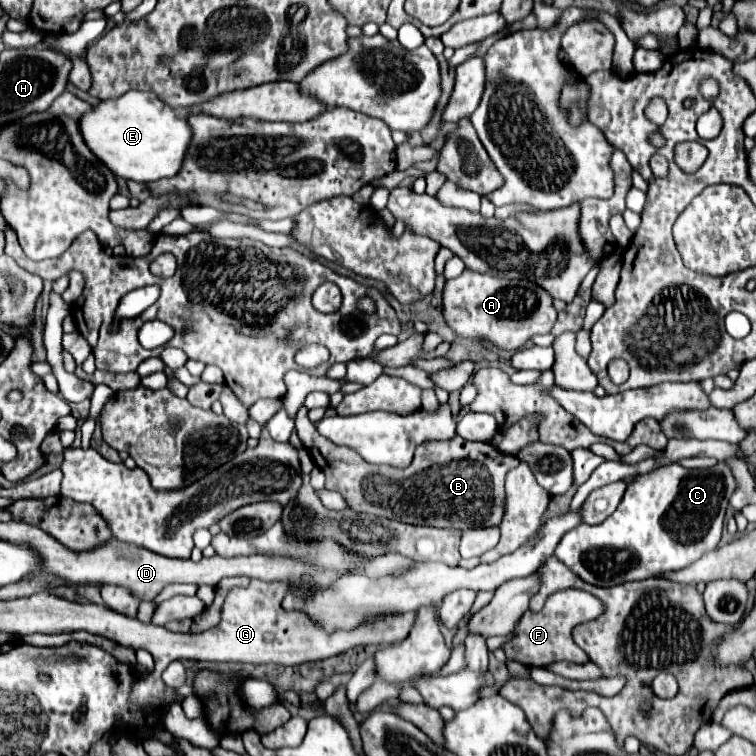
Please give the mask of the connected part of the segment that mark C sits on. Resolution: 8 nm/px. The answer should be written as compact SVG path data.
M678 463L664 465L652 473L636 477L628 485L618 509L606 521L594 527L578 525L570 529L560 539L554 555L582 581L598 587L612 587L626 581L642 581L668 571L684 569L686 565L698 561L698 557L702 557L710 549L718 547L724 527L724 515L734 489L738 489L738 481L726 463L716 463L710 469L684 469Z

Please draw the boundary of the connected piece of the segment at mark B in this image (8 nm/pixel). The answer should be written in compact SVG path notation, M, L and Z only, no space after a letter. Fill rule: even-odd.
M300 407L296 413L296 431L314 459L314 465L326 473L326 489L338 491L348 505L358 513L370 513L374 517L390 517L394 521L410 523L410 525L426 525L436 529L484 529L484 527L498 527L502 523L502 513L506 509L506 493L504 493L504 479L506 473L518 467L518 459L498 451L492 443L472 443L464 441L462 437L454 437L450 441L424 441L416 447L414 461L406 469L394 469L388 465L370 465L362 461L362 457L350 449L340 447L326 441L318 431L316 425L308 419L308 409Z

